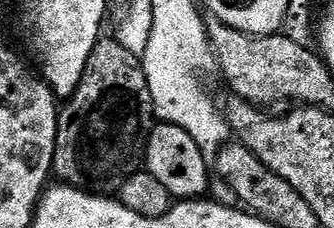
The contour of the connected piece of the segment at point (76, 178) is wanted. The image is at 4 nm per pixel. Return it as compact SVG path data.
M101 37L86 60L86 68L82 72L78 88L63 103L58 117L60 123L56 129L56 151L52 161L55 177L63 185L73 186L88 194L119 195L122 184L126 184L130 176L141 173L148 137L152 134L156 118L154 100L148 91L142 58L124 48L115 37Z

